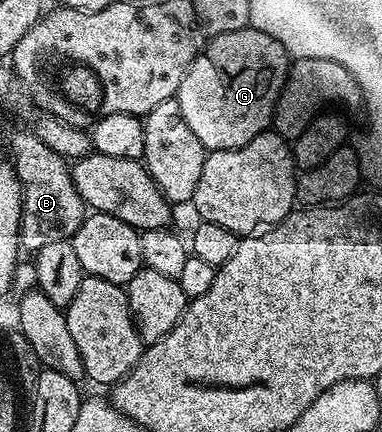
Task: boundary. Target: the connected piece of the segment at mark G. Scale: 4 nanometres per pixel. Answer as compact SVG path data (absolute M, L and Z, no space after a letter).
M254 27L224 32L220 36L214 36L204 45L203 52L186 70L186 78L182 78L182 86L176 91L175 100L178 106L182 106L182 118L190 130L198 137L198 142L208 152L218 150L230 150L246 146L258 134L269 131L276 115L276 101L280 98L280 91L284 88L284 82L288 78L290 57L270 34L259 32Z

